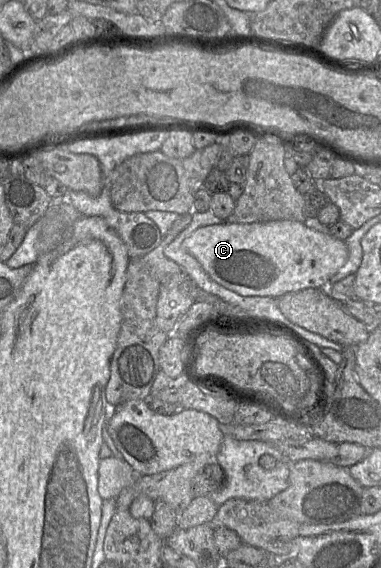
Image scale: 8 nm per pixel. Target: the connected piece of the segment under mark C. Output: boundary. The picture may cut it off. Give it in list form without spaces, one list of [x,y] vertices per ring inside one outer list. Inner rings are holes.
[[[275,220],[269,222],[258,222],[250,224],[228,223],[223,221],[220,224],[202,226],[192,232],[182,242],[183,249],[192,255],[204,269],[204,271],[218,284],[243,296],[259,296],[279,298],[282,295],[307,288],[326,288],[329,280],[346,263],[348,259],[348,247],[345,240],[333,237],[329,232],[321,232],[311,229],[304,222],[295,220]]]

